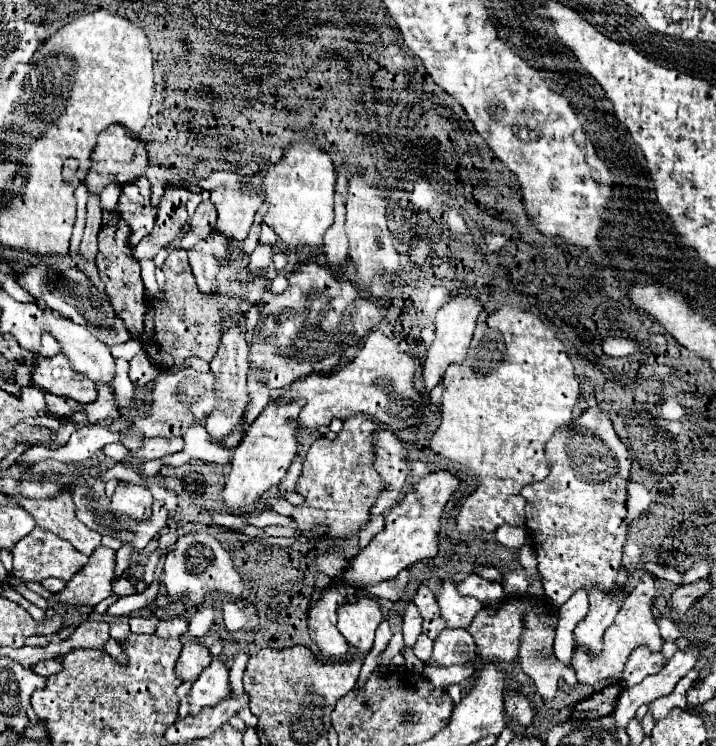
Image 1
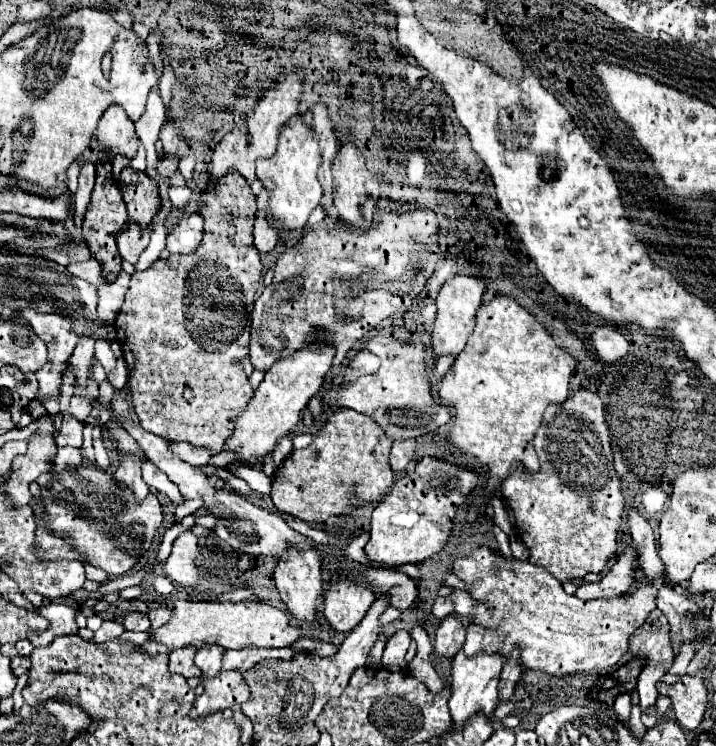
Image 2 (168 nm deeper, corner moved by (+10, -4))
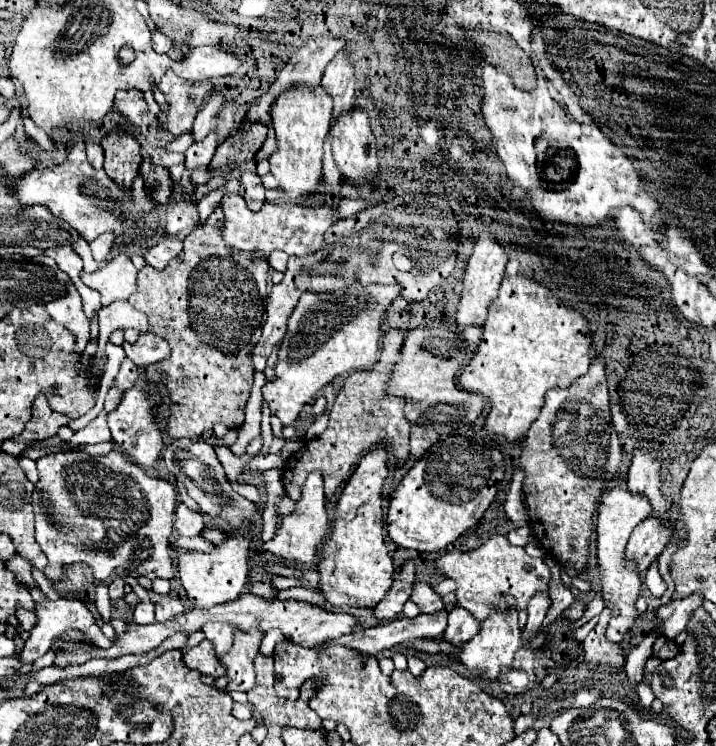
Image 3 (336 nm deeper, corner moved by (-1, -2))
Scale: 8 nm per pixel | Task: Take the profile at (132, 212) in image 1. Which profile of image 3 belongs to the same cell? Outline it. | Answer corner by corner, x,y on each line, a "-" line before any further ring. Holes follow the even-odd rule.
145,160
141,164
141,174
145,178
145,182
155,182
161,190
159,190
159,202
167,204
169,202
169,196
171,196
171,176
169,176
169,170
163,168
163,166
157,166
149,160

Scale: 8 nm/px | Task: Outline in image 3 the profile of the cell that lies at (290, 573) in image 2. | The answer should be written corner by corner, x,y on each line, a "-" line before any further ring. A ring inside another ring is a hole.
309,472
305,484
301,486
301,498
295,502
293,514
281,516
281,518
283,522
279,526
279,532
267,544
263,544
263,548
283,558
295,558
303,566
311,566
315,562
315,552
319,542
323,542
323,536
329,532
329,516
325,510
325,492
323,492
321,472

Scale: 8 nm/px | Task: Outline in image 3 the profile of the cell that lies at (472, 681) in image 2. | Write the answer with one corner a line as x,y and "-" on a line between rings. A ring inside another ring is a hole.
511,594
505,596
507,598
507,608
505,610
493,610
489,612
489,616
481,622
481,630
475,638
471,638
469,642
463,644
461,648
461,662
463,666
475,676
475,678
485,678
489,682
495,682
497,676
499,676
499,670
501,666
511,666
513,662
513,654
519,646
523,646
523,640
521,640
521,630
519,630
519,624
517,624
517,604
515,604
515,598
511,598

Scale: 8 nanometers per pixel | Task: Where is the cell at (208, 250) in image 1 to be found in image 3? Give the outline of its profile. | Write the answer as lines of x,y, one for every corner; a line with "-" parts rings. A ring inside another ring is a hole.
175,200
167,208
167,234
179,234
181,230
191,230
197,226
199,212
195,204
189,204
185,200

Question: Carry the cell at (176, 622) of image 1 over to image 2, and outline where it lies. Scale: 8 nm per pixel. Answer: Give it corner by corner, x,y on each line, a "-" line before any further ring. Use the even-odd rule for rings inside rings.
152,608
150,612
148,612
148,618
150,618
150,622
152,622
152,630
158,630
158,628
162,628
164,624
168,624
168,620
170,620
170,610
168,608

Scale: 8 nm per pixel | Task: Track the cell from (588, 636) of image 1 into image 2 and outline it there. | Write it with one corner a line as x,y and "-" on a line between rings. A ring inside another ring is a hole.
624,548
612,570
596,584
584,582
582,586
578,586
576,596
582,600
596,600
596,598
614,598
626,594
634,582
634,560
636,560
636,550

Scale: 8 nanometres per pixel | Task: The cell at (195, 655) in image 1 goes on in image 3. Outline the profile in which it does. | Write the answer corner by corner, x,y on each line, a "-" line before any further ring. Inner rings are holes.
203,640
199,646
185,650
183,660
189,668
199,670
201,674
211,674
213,678
219,678
227,672
227,668
219,662
219,658
215,658
215,650
209,640

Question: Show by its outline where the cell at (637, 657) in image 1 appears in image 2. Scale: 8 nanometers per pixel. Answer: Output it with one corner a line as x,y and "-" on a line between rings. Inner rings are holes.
650,612
644,626
630,636
630,652
634,658
646,660
646,664
660,664
664,668
672,666
674,652
670,642
670,626
664,612

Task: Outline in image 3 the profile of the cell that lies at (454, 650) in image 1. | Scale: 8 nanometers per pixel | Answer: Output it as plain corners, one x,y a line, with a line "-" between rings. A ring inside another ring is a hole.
455,604
453,610
449,612
449,624
447,630
443,632
443,638
453,646
463,646
477,632
479,632
479,622
471,616
469,610
463,610
459,604

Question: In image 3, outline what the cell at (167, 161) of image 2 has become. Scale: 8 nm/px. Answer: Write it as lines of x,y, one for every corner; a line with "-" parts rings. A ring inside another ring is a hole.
213,92
209,96
209,102
203,106
203,110
197,114
197,120
195,120
195,126
193,126
193,134
195,134
195,142
203,140
209,130
213,128
213,122
221,110
221,106
225,104
225,96
221,92

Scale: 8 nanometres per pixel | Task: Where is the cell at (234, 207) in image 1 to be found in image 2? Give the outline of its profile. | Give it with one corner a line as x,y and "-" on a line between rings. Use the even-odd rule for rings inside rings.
298,74
280,76
278,84
274,84
264,94
264,98
256,104
254,114
244,122
244,126
232,130
214,148
214,156
210,160
210,170
208,170
208,184
216,186
218,180
230,172
238,172
240,176
246,178
246,182
254,182
256,180
256,160
270,158
276,152
276,142
278,142
280,130
294,114
298,114
300,94
302,94
302,76
298,76

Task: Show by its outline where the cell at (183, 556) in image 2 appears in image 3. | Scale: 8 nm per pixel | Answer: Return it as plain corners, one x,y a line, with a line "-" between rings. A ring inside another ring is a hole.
183,502
177,504
175,508
175,528
183,536
197,536
205,528
205,518
203,514
187,508

